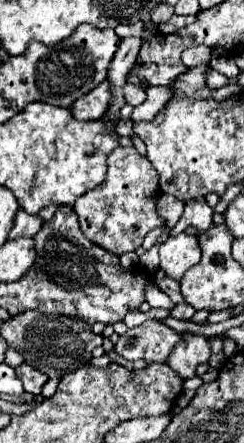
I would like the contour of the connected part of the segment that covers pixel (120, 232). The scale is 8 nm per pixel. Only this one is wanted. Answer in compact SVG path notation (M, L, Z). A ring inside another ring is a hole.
M118 146L112 150L112 154L108 154L106 180L82 194L74 204L74 212L78 214L82 234L90 242L96 242L96 246L122 256L126 252L138 250L144 236L164 224L164 218L160 218L156 212L158 196L158 174L148 158L138 154L136 148Z

